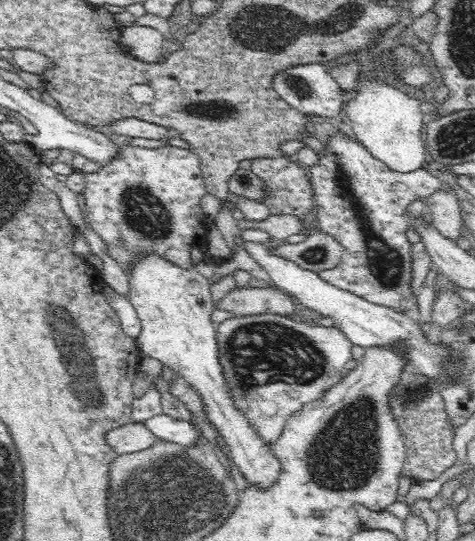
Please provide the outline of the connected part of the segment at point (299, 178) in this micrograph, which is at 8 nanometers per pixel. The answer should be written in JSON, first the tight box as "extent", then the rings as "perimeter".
{"extent":[250,156,315,220],"perimeter":[[[285,156],[278,158],[253,158],[250,159],[252,171],[266,181],[268,194],[262,200],[272,213],[288,213],[294,215],[300,220],[314,219],[315,202],[311,196],[311,184],[309,184],[309,175],[296,162],[288,160]]]}

